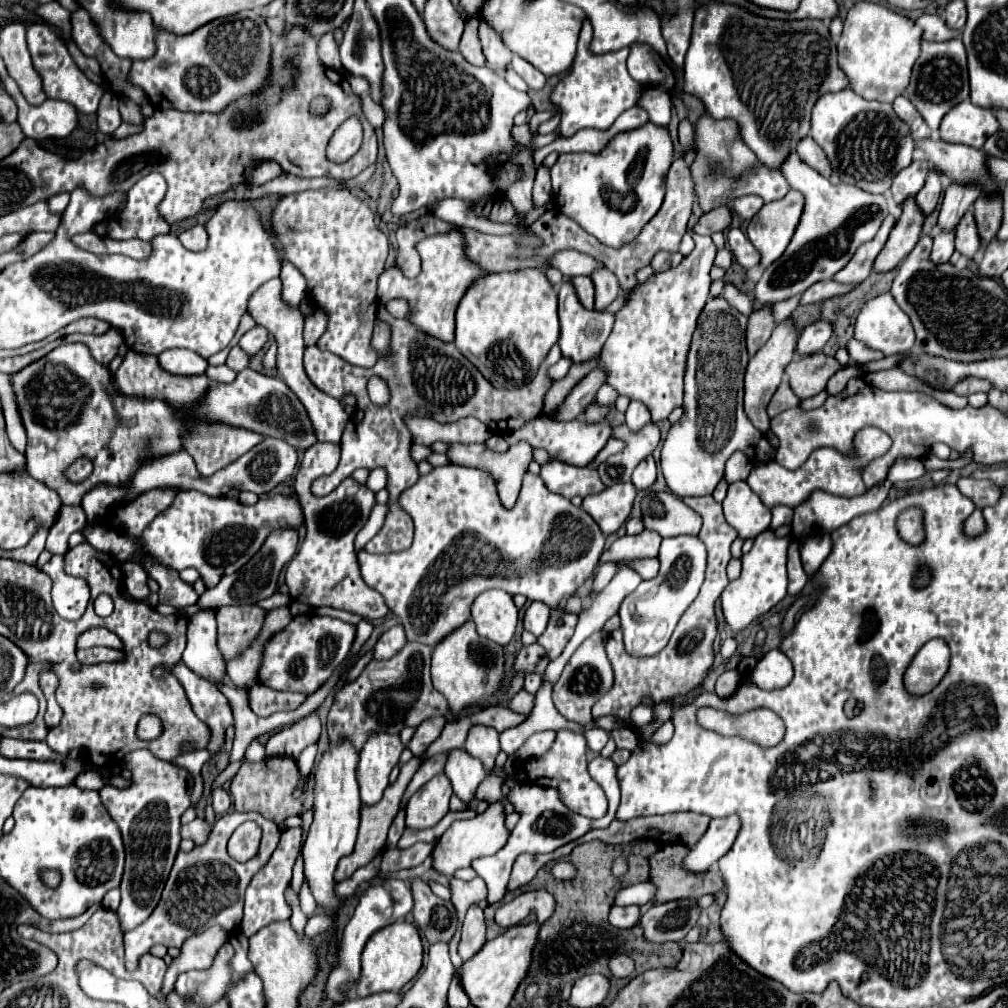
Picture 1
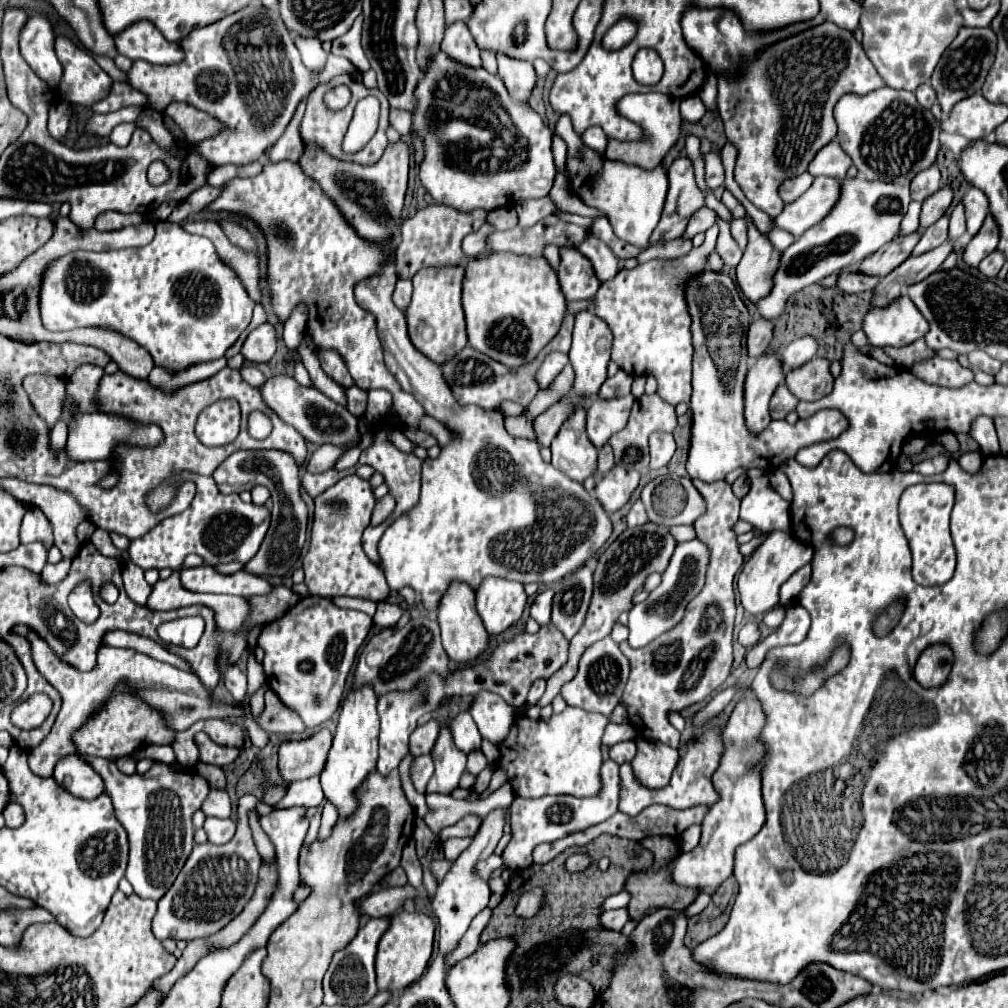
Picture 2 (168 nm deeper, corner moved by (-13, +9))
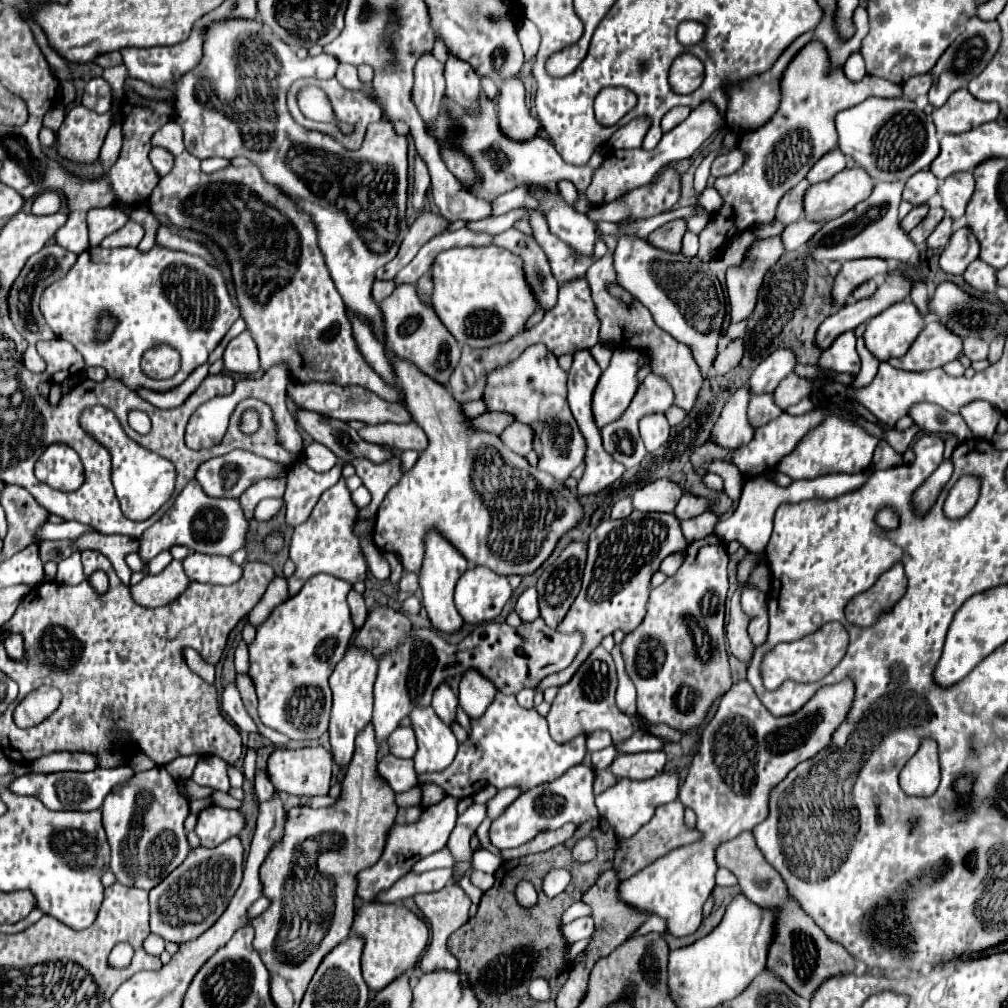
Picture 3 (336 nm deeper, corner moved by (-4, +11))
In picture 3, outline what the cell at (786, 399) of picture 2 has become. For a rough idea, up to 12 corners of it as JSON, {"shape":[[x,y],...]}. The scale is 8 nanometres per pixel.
{"shape":[[755,394],[749,402],[753,428],[777,418],[773,394]]}

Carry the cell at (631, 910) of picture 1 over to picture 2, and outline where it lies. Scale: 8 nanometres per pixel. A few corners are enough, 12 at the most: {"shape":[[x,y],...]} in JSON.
{"shape":[[626,908],[602,912],[600,924],[606,930],[622,930],[630,918]]}

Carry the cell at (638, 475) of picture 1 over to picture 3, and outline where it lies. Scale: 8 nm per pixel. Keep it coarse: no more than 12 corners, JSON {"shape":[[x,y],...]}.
{"shape":[[665,414],[641,420],[647,452],[655,452],[669,438]]}

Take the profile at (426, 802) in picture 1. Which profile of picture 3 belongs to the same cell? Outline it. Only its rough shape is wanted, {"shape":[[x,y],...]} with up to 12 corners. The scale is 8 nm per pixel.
{"shape":[[417,708],[417,774],[443,772],[457,738],[433,708]]}

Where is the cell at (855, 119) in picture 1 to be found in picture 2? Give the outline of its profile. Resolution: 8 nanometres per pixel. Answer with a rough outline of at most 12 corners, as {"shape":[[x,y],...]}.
{"shape":[[914,92],[846,94],[842,150],[866,180],[908,186],[940,126]]}

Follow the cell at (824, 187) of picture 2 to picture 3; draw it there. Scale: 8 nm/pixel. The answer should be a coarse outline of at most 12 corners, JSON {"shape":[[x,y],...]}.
{"shape":[[845,168],[809,186],[803,218],[827,222],[873,190],[865,170]]}

